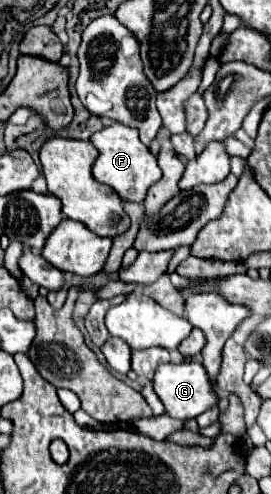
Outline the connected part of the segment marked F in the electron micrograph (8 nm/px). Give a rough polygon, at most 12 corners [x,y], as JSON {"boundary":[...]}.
{"boundary":[[113,123],[93,133],[93,177],[143,201],[161,177],[139,131]]}

